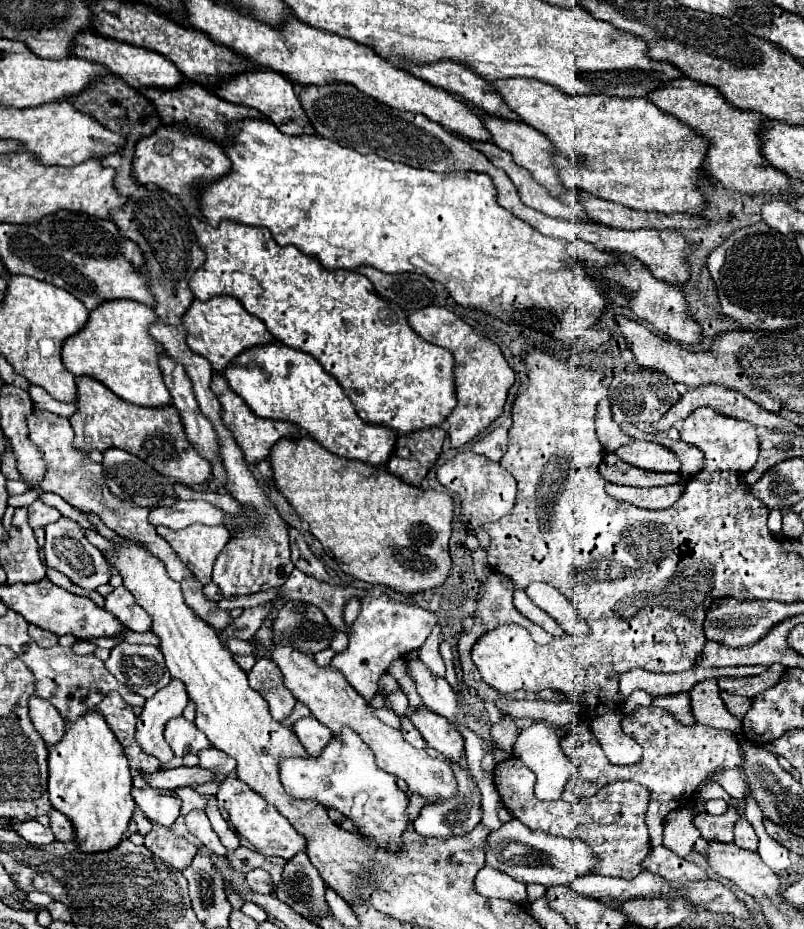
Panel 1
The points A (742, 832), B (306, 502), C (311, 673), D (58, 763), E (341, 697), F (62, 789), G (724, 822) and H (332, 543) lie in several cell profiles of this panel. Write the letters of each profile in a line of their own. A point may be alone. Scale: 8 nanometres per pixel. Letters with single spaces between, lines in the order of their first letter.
A
B H
C E
D F
G

